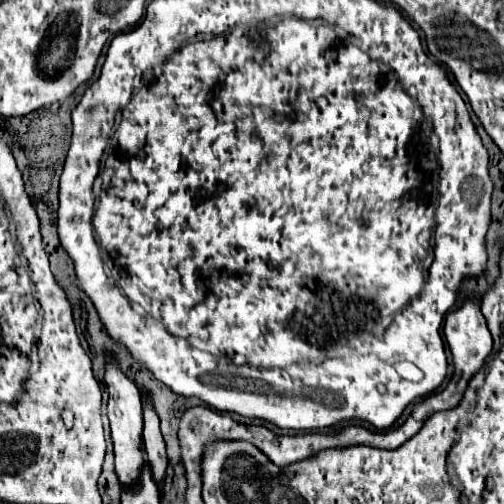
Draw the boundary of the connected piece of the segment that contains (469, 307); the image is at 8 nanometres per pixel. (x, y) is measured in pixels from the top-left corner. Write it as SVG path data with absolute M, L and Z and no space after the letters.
M466 302L462 308L454 310L448 314L446 318L446 326L444 326L444 336L446 336L446 342L452 350L452 358L454 358L454 376L452 380L448 382L448 386L438 392L436 396L428 396L424 398L420 404L414 406L412 414L410 414L410 422L412 426L424 426L424 422L432 416L432 412L440 412L440 410L452 410L460 404L464 392L466 392L466 386L468 386L468 380L482 368L486 356L490 354L492 350L492 336L486 328L486 320L480 312L480 304L478 302Z

